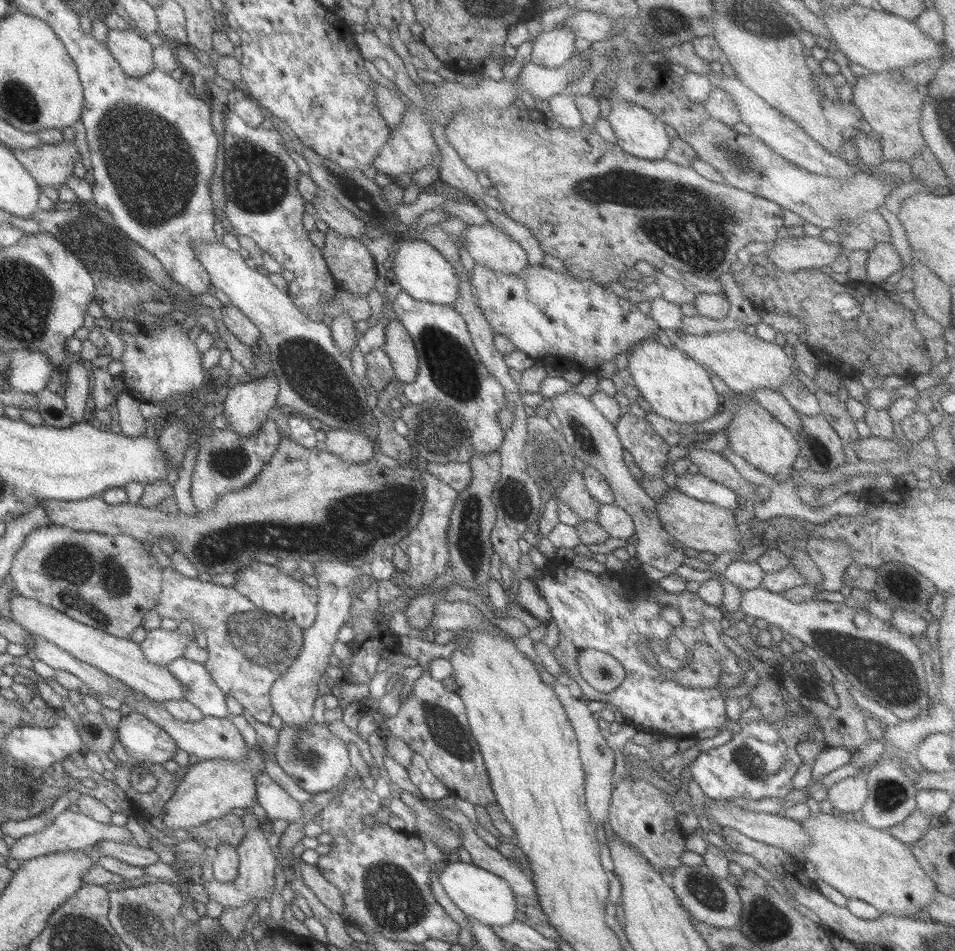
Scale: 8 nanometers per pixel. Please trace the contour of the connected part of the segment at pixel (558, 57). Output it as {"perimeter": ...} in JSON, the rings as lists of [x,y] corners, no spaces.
{"perimeter":[[[569,27],[543,31],[531,40],[530,61],[543,68],[561,66],[576,51],[575,39],[575,33]]]}

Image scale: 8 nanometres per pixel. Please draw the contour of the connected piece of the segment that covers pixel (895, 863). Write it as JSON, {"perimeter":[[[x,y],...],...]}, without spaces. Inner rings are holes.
{"perimeter":[[[832,812],[809,815],[807,819],[797,822],[807,834],[807,845],[802,848],[804,858],[813,865],[818,878],[831,888],[835,888],[846,899],[855,899],[873,906],[883,914],[902,917],[920,918],[922,908],[926,908],[938,893],[934,882],[917,864],[909,847],[892,838],[887,831],[881,831],[862,822],[855,822],[849,815]]]}

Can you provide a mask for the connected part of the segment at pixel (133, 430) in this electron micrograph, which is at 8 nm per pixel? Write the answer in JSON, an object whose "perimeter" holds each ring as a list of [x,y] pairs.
{"perimeter":[[[119,392],[113,402],[114,428],[129,438],[145,433],[145,420],[139,414],[140,401],[126,392]]]}

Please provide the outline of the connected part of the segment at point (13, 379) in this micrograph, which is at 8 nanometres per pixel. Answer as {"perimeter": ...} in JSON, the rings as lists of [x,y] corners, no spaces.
{"perimeter":[[[23,349],[13,350],[9,352],[8,370],[4,379],[9,388],[35,394],[46,388],[51,369],[43,354]]]}

